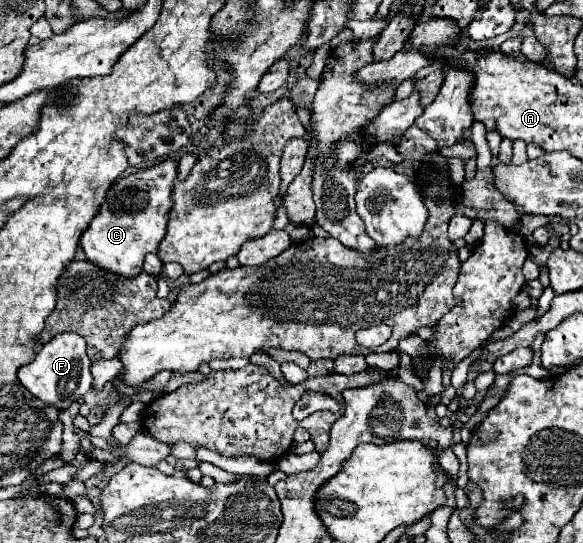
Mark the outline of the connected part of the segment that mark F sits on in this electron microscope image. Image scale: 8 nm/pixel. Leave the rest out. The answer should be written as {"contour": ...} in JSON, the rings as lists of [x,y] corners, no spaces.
{"contour":[[[63,332],[43,344],[37,352],[35,360],[21,366],[17,372],[17,380],[41,402],[55,406],[57,410],[67,410],[73,402],[79,402],[83,394],[91,388],[91,360],[85,354],[85,340],[73,332]]]}

